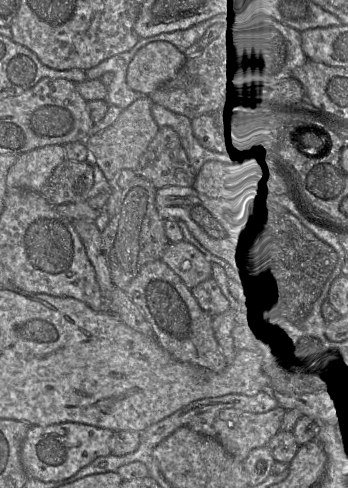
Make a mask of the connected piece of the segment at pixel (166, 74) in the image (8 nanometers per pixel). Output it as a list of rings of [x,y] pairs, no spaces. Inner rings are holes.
[[[155,41],[142,47],[127,71],[127,84],[134,91],[151,95],[173,79],[186,63],[185,52],[167,41]]]

